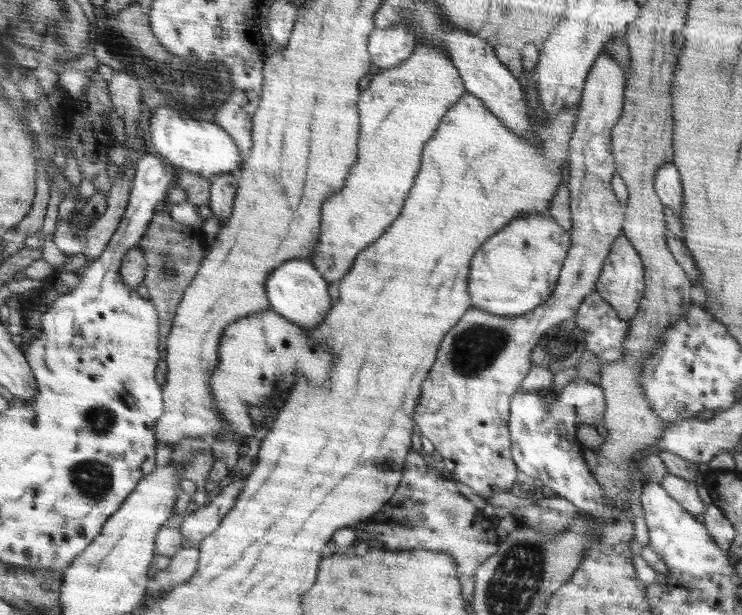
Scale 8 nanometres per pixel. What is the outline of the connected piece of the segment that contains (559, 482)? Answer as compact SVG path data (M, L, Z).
M579 378L557 389L551 383L540 390L518 390L511 402L511 455L516 456L520 472L542 480L556 495L572 501L582 511L604 518L618 517L619 520L628 517L626 511L607 505L603 490L584 461L583 447L575 438L578 423L601 424L606 402L599 384Z

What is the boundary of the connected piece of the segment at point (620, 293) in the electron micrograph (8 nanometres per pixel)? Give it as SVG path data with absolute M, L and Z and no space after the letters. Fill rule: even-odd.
M620 236L615 240L614 246L608 255L607 261L603 264L603 272L599 276L598 286L595 291L599 293L608 304L615 307L615 312L626 321L634 319L639 304L643 300L646 292L646 276L643 264L643 258L639 256L639 251L632 248L631 241L628 237Z

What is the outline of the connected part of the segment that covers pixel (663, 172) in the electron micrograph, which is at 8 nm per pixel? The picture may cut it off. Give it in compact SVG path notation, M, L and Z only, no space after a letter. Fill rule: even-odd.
M675 164L660 167L655 178L655 193L659 194L664 206L670 207L674 212L683 208L683 188L680 188L680 176Z

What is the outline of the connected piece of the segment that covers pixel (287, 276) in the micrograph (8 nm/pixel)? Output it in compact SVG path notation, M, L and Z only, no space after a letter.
M306 259L288 261L276 267L267 279L267 297L271 310L280 313L303 329L313 330L326 320L326 312L330 312L333 307L332 298L328 294L328 283L323 273L311 261Z

